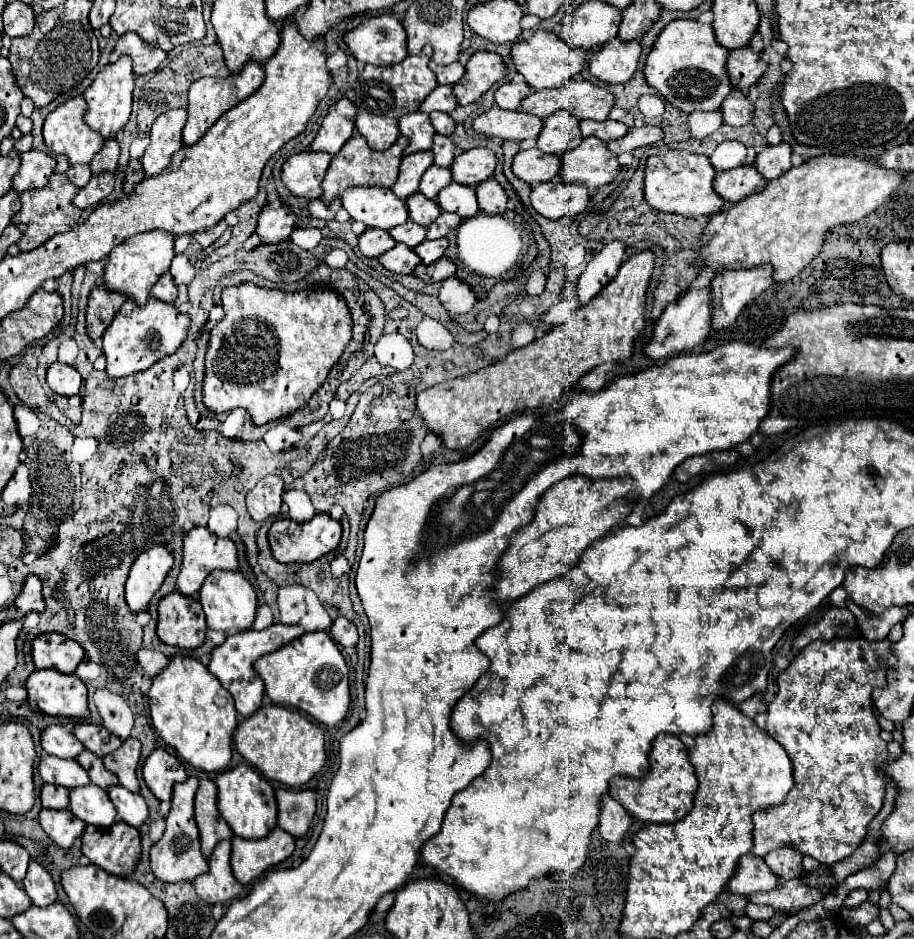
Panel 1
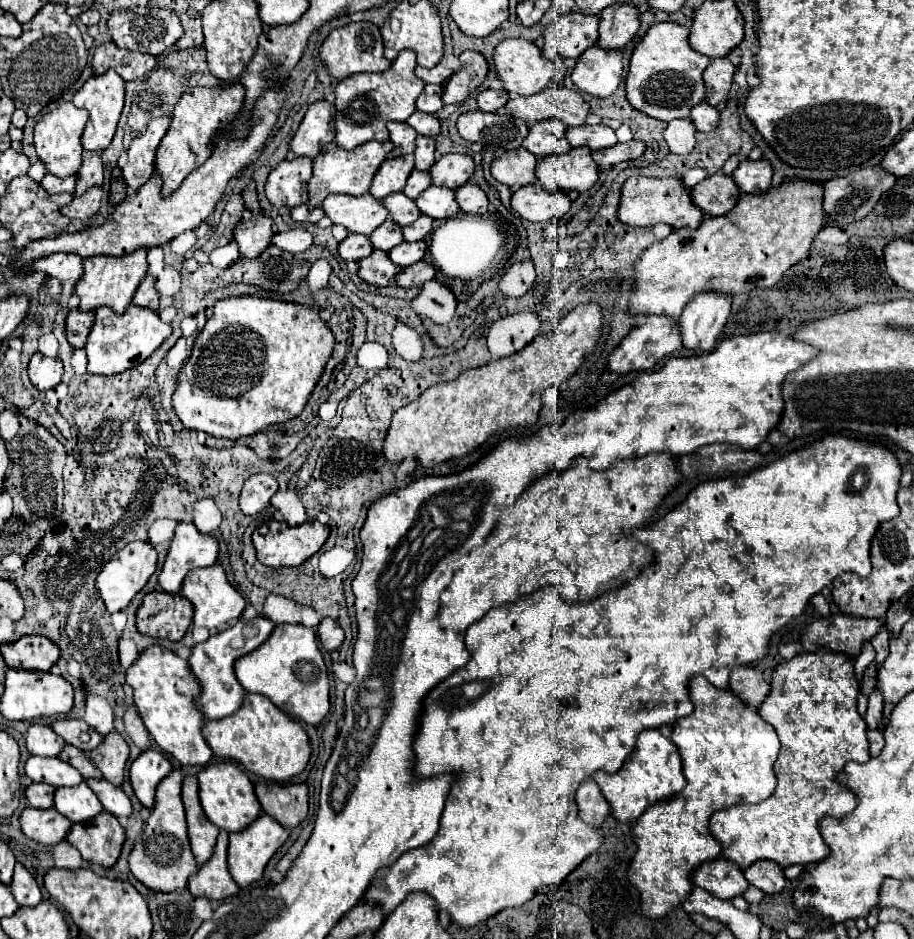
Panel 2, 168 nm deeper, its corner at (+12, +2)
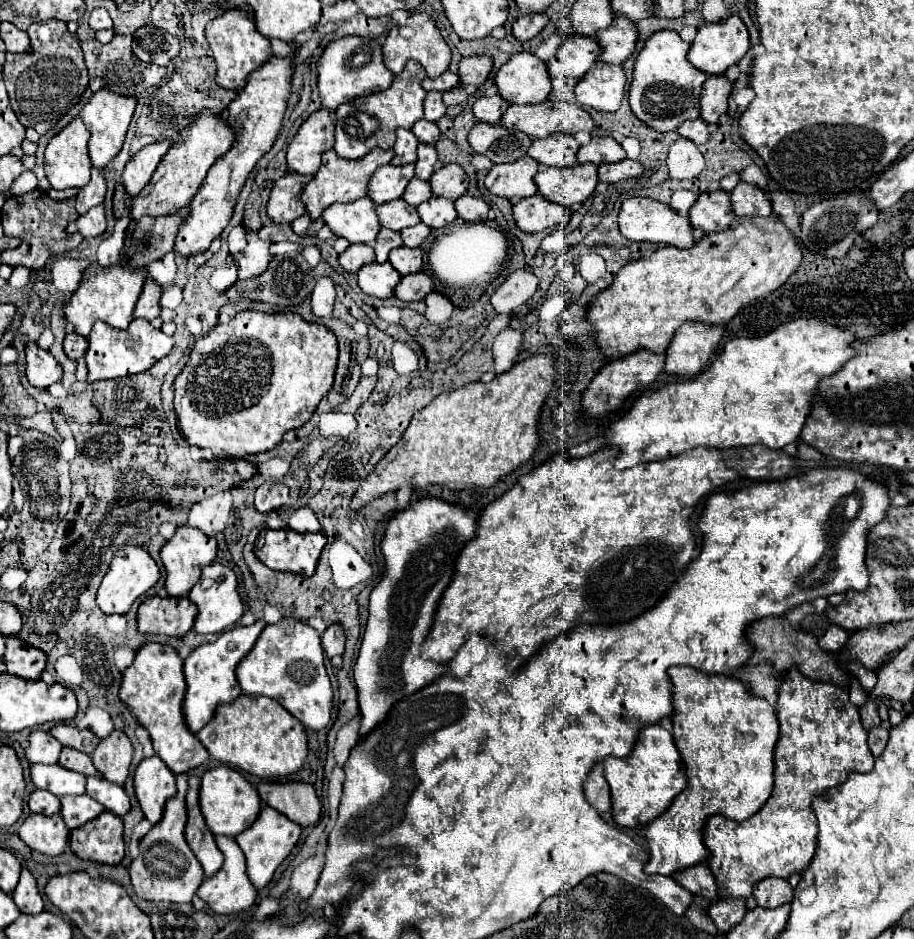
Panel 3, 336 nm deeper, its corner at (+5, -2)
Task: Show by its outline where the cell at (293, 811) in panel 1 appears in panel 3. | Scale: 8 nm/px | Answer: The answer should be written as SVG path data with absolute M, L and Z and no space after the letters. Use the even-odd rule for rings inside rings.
M260 782L258 794L262 802L300 826L312 826L320 818L320 800L316 790L304 782Z

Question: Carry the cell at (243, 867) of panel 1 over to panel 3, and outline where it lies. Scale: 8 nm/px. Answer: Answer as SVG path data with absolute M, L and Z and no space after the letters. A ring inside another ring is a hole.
M264 806L258 820L244 830L242 834L236 836L238 846L242 848L244 856L246 856L246 872L250 882L254 884L256 890L262 890L274 876L276 868L282 864L282 860L290 854L290 850L296 846L298 838L300 838L300 826L294 824L292 820L288 820L284 814L280 814L278 810L272 810L270 806Z

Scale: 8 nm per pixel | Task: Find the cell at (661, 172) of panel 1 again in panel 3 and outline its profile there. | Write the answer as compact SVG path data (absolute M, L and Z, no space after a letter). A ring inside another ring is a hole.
M634 196L634 198L624 200L622 208L620 208L620 214L618 214L618 224L620 224L620 232L628 240L672 244L672 246L678 246L678 248L694 246L694 234L692 234L694 228L690 226L690 218L688 216L680 216L668 204L662 204L662 202L652 200L652 198Z

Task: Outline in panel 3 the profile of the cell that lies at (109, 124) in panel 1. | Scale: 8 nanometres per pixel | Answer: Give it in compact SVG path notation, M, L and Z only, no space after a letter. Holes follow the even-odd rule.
M98 90L84 104L84 108L80 110L80 118L84 120L86 128L90 130L90 148L88 150L90 150L90 160L94 166L104 168L120 152L124 138L126 138L130 118L134 114L134 108L136 108L134 96L120 96L120 94L114 94L112 90Z

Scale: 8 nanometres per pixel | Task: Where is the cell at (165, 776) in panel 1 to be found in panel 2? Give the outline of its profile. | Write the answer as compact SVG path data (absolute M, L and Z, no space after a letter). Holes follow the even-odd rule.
M153 748L141 752L139 758L131 764L131 770L129 770L131 786L135 790L137 800L145 808L153 808L155 788L171 770L173 768L169 760L159 750L153 750Z

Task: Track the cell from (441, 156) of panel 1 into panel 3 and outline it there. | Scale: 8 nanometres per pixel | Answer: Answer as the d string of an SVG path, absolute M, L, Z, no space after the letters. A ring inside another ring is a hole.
M420 144L418 146L418 160L416 160L416 176L420 180L428 180L434 174L438 162L438 152L430 144Z

